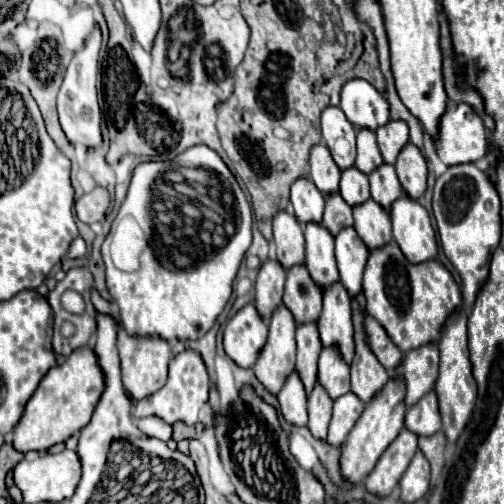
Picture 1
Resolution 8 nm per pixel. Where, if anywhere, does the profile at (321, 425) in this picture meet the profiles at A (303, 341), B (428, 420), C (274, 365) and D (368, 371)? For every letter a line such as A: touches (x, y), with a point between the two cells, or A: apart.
A: touches (312, 388)
B: apart
C: apart
D: apart

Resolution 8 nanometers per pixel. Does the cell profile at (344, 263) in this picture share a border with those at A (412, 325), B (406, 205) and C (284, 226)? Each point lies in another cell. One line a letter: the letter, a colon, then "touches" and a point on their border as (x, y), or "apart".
A: touches (363, 271)
B: apart
C: apart

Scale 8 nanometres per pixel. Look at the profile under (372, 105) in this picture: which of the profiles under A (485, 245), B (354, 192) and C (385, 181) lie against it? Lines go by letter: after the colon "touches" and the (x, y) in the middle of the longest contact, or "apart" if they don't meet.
A: apart
B: apart
C: apart

